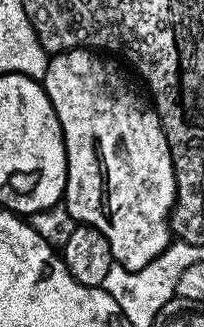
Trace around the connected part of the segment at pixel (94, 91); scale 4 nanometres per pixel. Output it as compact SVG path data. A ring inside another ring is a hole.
M66 48L50 55L45 71L45 93L51 98L51 106L55 106L65 139L67 180L63 207L78 224L91 226L107 238L116 263L139 270L171 242L168 219L177 201L175 170L157 109L125 81L124 74L111 61L101 56L104 55L88 48Z

